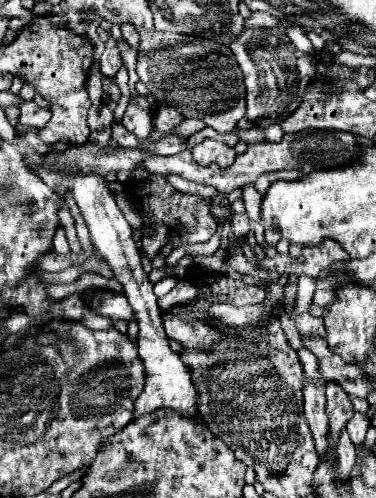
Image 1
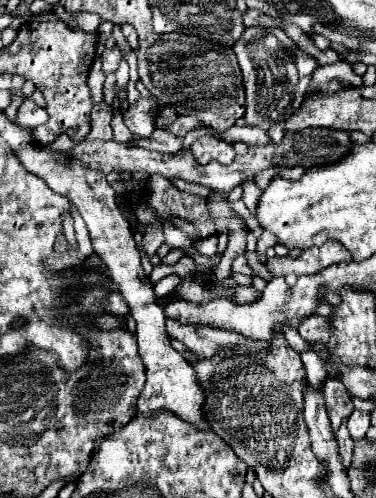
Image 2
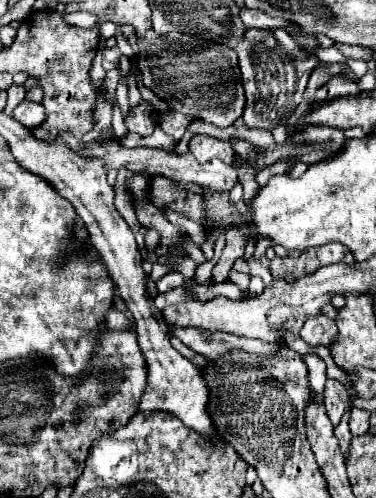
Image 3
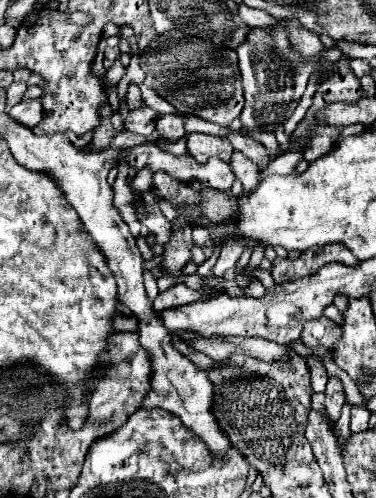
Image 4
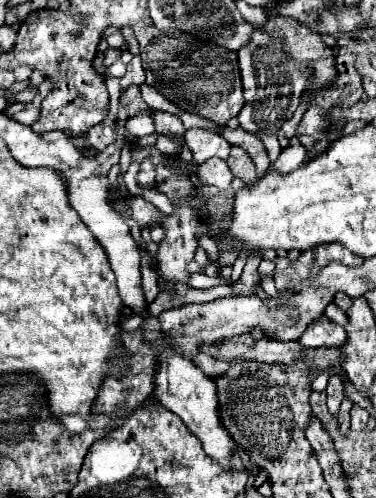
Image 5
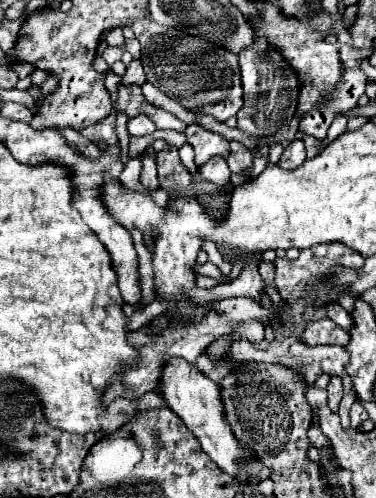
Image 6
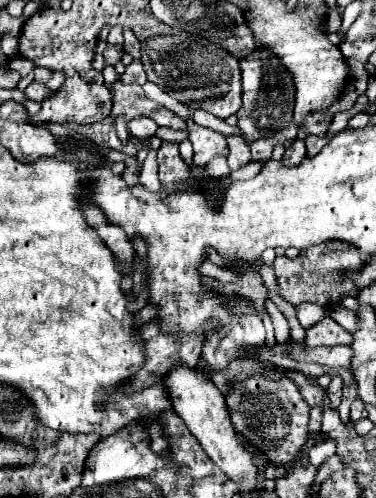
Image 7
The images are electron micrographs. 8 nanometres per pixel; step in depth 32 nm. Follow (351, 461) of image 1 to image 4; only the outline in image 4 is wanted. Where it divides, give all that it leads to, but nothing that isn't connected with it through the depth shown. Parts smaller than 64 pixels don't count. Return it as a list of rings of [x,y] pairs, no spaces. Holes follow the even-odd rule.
[[[346,404],[346,406],[344,406],[342,416],[340,416],[340,420],[336,422],[334,434],[338,436],[338,440],[340,440],[340,442],[344,442],[344,440],[350,436],[350,404]]]

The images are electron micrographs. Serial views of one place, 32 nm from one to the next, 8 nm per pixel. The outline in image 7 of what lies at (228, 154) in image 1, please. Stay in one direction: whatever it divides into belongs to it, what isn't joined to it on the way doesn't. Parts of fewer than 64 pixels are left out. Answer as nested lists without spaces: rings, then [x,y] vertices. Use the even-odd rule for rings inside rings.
[[[194,122],[188,124],[188,140],[194,146],[194,164],[196,166],[204,166],[208,164],[214,156],[228,154],[228,142],[222,134],[210,130],[210,128],[202,128]]]

